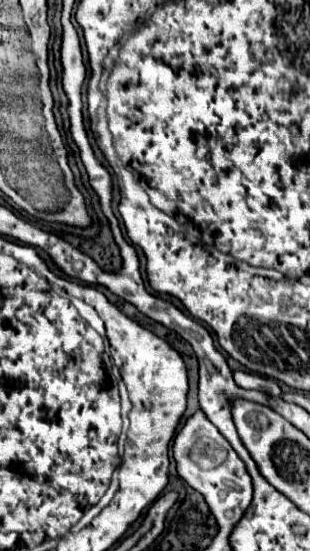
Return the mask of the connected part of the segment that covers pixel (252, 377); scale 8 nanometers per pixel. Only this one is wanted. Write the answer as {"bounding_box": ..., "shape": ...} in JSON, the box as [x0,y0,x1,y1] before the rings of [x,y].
{"bounding_box":[233,369,283,397],"shape":[[[240,369],[233,372],[233,378],[237,385],[245,389],[267,391],[267,393],[271,393],[271,395],[279,395],[279,397],[283,397],[281,387],[279,387],[273,379],[268,379],[258,373]]]}

